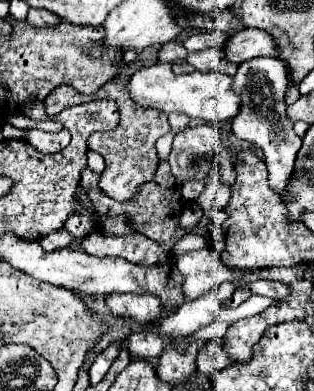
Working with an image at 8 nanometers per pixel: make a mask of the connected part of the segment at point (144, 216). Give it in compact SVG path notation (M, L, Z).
M160 162L158 166L158 172L156 172L156 178L148 184L144 184L144 188L140 188L140 192L128 200L128 202L116 202L116 200L110 200L108 196L104 196L104 192L100 192L98 188L98 174L92 172L90 168L86 168L82 172L82 180L80 180L80 186L86 190L88 198L92 200L92 204L96 206L96 212L102 214L102 216L114 216L114 214L126 214L130 220L132 220L132 228L152 240L162 240L162 242L168 242L176 236L176 226L178 226L178 220L180 220L180 208L184 206L184 200L180 198L178 192L178 184L174 180L174 176L170 174L170 166L168 162Z

